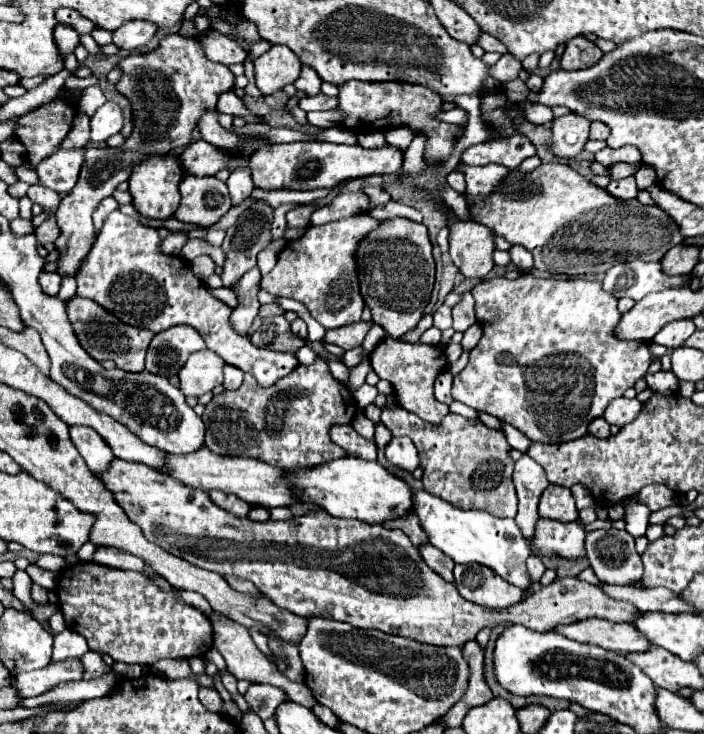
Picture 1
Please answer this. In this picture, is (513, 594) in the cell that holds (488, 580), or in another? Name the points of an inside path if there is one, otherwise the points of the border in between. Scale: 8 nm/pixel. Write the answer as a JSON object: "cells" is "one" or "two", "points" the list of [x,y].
{"cells":"one","points":[[500,593]]}

